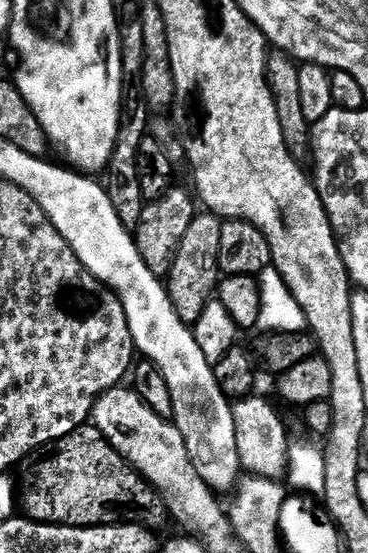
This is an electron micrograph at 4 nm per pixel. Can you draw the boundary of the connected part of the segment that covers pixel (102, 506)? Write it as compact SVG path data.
M92 423L38 448L24 461L20 472L20 507L21 504L25 507L24 515L28 519L36 520L39 524L62 524L68 528L98 528L100 524L140 524L143 528L158 530L157 528L171 520L161 495L113 449L111 442L107 442L104 434Z

